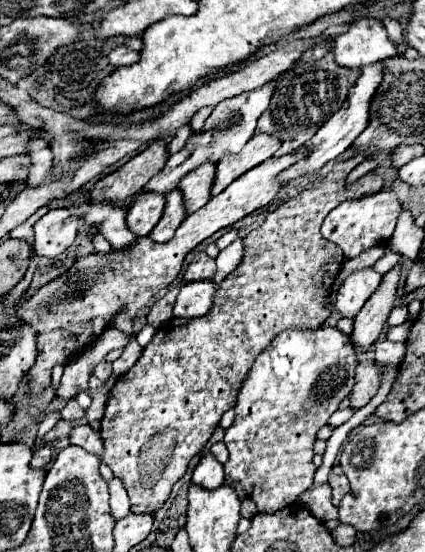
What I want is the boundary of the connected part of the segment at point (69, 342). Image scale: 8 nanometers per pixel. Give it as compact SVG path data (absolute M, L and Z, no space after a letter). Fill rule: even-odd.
M296 148L290 154L278 158L272 156L266 162L258 164L256 168L250 168L246 174L236 178L224 192L210 198L206 206L190 214L180 224L176 236L170 242L156 244L146 236L138 238L132 250L112 250L110 254L94 252L86 258L78 258L66 274L42 286L30 300L22 302L18 308L18 316L22 316L26 322L32 322L32 326L40 330L38 358L36 364L32 366L32 372L28 372L30 376L28 396L42 394L44 386L50 384L52 368L58 362L64 364L70 358L70 354L76 354L78 350L84 350L84 346L92 344L106 330L106 326L110 326L110 322L114 320L114 316L120 312L122 306L126 306L126 314L132 318L142 308L146 308L150 298L156 298L160 290L166 290L176 280L176 276L182 270L186 254L194 250L202 240L206 240L220 228L232 226L234 222L252 214L254 210L268 206L284 186L284 182L278 180L278 174L284 172L288 166L296 164L306 154L308 154L306 148Z

